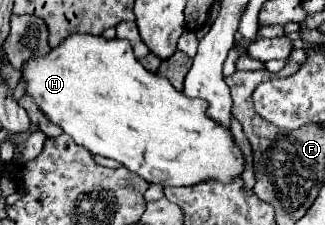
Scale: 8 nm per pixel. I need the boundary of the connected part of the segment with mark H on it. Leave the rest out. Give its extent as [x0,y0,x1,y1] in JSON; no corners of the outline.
[23,33,245,185]

